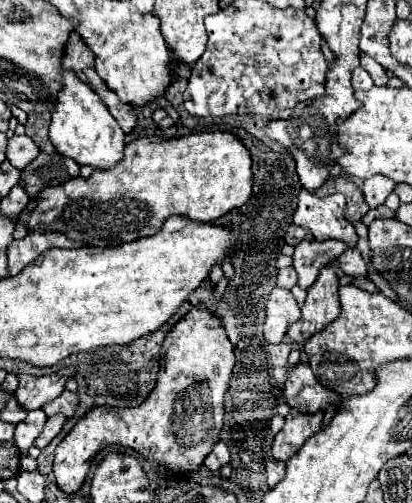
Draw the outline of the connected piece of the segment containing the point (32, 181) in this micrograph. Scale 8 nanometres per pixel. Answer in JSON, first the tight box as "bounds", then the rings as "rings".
{"bounds":[22,153,80,197],"rings":[[[38,153],[38,157],[22,171],[22,181],[26,187],[26,193],[30,197],[36,197],[44,187],[56,185],[56,183],[64,183],[72,177],[78,177],[80,173],[80,165],[70,159],[64,157],[60,153]]]}

